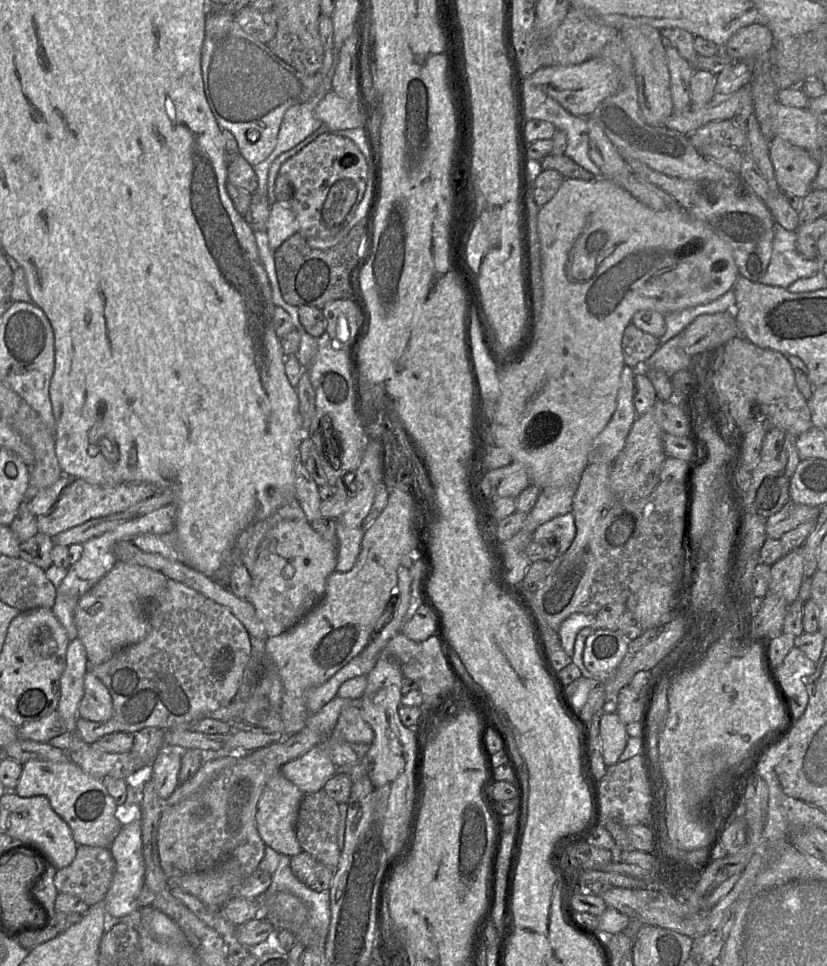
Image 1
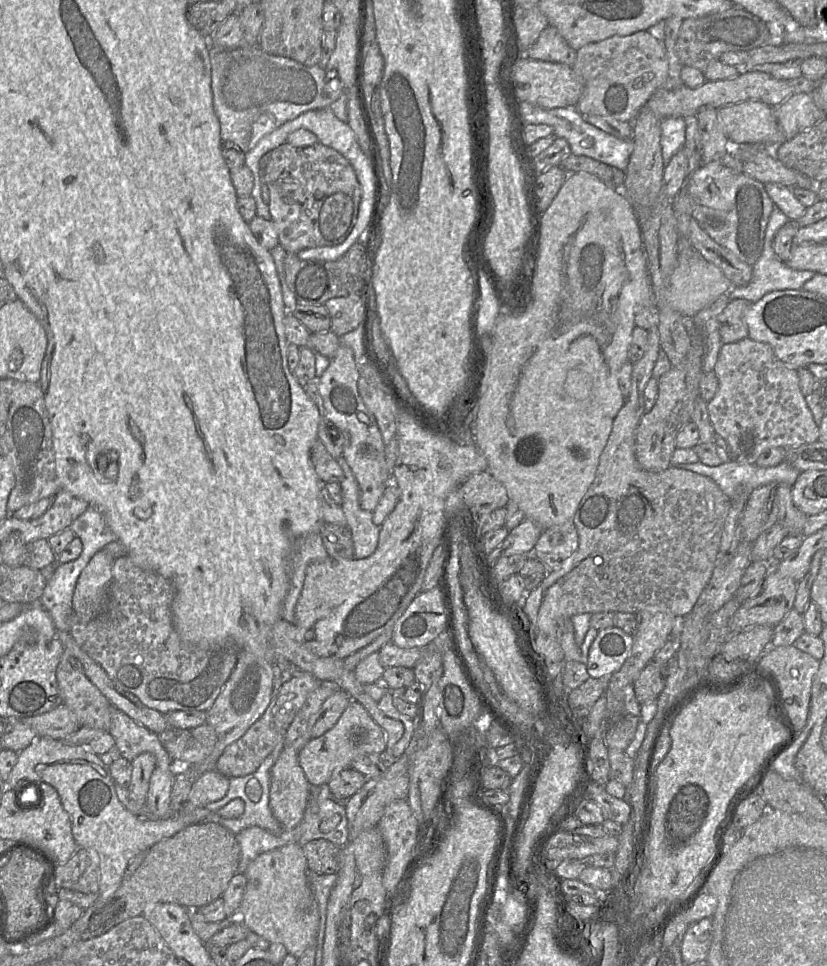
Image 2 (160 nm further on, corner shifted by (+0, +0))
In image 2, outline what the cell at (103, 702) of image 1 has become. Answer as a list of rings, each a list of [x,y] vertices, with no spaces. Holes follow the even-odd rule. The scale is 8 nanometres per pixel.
[[[111,707],[111,722],[107,731],[115,741],[121,757],[132,762],[142,753],[151,753],[156,758],[156,767],[169,769],[172,760],[159,740],[158,734],[136,723],[116,707]]]

